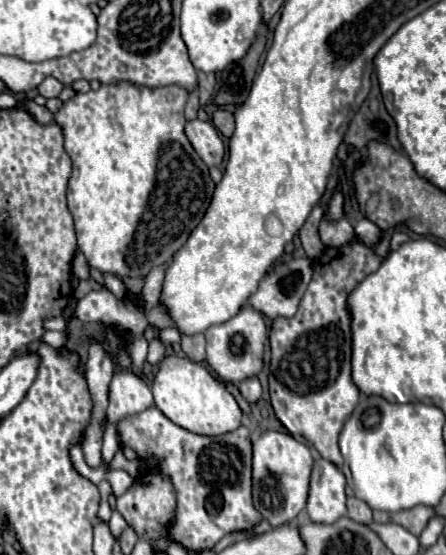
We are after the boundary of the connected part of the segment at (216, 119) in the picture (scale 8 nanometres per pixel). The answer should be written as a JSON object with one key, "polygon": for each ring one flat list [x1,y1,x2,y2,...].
{"polygon":[[217,109,217,111,213,113,213,123,215,123,215,127,217,127,225,137,231,137,231,133,233,133,233,129,235,129,235,123,233,123,233,115,231,115,229,111]]}

